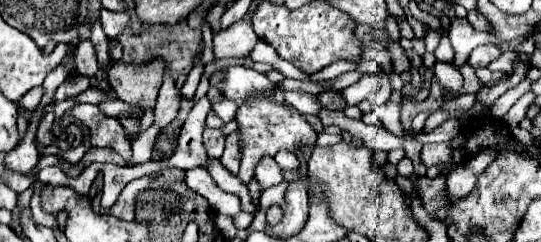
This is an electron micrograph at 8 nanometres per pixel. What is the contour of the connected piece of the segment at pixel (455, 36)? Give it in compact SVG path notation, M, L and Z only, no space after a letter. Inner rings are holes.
M453 18L449 22L448 31L449 40L451 40L451 46L453 46L453 52L455 52L455 62L453 64L461 62L461 66L467 62L467 58L469 58L473 48L493 42L493 34L491 32L475 30L469 24L467 18Z

